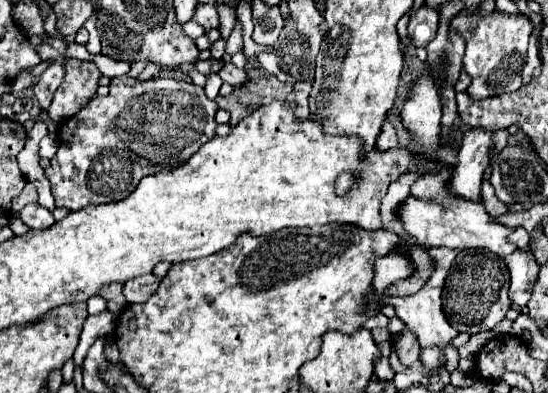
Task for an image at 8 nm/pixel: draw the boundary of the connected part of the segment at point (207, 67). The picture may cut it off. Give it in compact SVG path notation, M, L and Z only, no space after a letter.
M207 59L207 61L199 61L195 63L195 69L203 75L211 75L211 73L219 73L223 61L215 61L215 59Z

